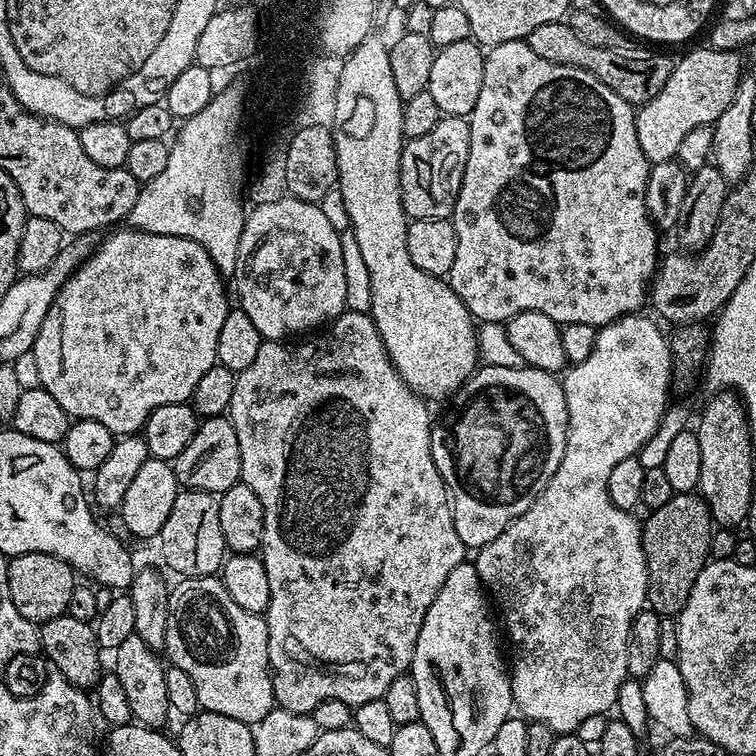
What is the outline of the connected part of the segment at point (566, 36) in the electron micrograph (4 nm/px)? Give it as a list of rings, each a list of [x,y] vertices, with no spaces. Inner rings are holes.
[[[564,20],[546,22],[546,26],[538,26],[535,30],[530,30],[526,38],[526,43],[534,54],[541,58],[546,58],[546,62],[558,62],[562,66],[574,66],[594,74],[598,82],[610,86],[618,98],[622,98],[633,106],[639,106],[650,102],[666,86],[666,78],[670,78],[674,67],[673,57],[668,56],[648,56],[641,54],[638,58],[622,58],[622,54],[614,54],[611,50],[601,50],[598,46],[586,46],[574,30]]]

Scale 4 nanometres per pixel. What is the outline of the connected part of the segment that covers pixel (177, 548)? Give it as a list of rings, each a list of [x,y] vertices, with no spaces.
[[[177,491],[158,543],[165,562],[177,572],[177,577],[216,576],[226,559],[219,499],[211,492]]]

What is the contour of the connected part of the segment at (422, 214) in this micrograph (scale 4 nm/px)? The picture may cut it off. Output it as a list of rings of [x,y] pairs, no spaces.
[[[441,115],[438,126],[422,138],[408,140],[400,160],[400,206],[403,215],[413,220],[447,220],[454,210],[466,158],[470,154],[470,130],[462,116]]]

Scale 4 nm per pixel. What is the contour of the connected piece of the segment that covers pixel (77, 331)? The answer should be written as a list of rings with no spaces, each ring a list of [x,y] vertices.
[[[135,230],[123,231],[113,231],[111,233],[113,236],[109,240],[101,239],[96,251],[76,269],[76,272],[62,286],[62,290],[58,290],[50,306],[50,314],[46,314],[46,322],[42,322],[42,330],[38,330],[38,338],[31,350],[34,354],[34,362],[38,362],[40,387],[45,388],[58,401],[58,406],[66,410],[68,417],[102,422],[102,426],[106,426],[106,430],[110,430],[117,438],[139,433],[144,423],[150,418],[150,414],[158,410],[158,406],[170,406],[191,401],[194,386],[198,386],[202,374],[206,374],[206,370],[216,365],[218,334],[222,331],[222,322],[226,322],[226,314],[230,307],[229,293],[228,296],[224,293],[225,277],[220,275],[210,254],[201,244],[190,238],[150,234]]]

